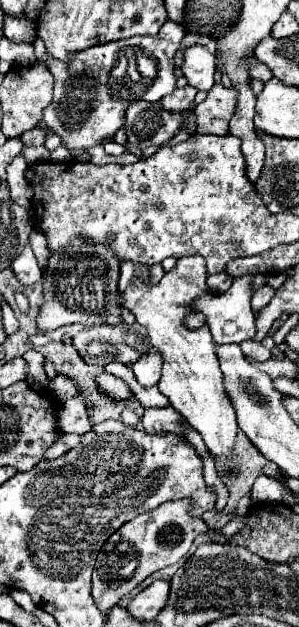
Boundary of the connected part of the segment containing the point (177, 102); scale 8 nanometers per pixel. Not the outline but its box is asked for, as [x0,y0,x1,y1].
[161,85,197,111]

